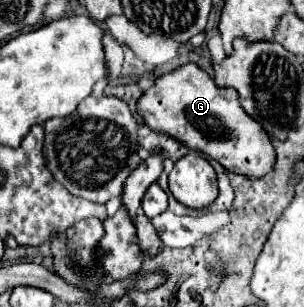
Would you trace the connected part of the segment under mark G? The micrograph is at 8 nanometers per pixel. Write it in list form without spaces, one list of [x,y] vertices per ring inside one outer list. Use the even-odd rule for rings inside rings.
[[[186,64],[160,76],[138,100],[138,110],[154,132],[178,136],[182,144],[218,160],[232,172],[262,178],[276,162],[268,134],[244,112],[236,90],[216,86],[212,76],[196,64]]]

